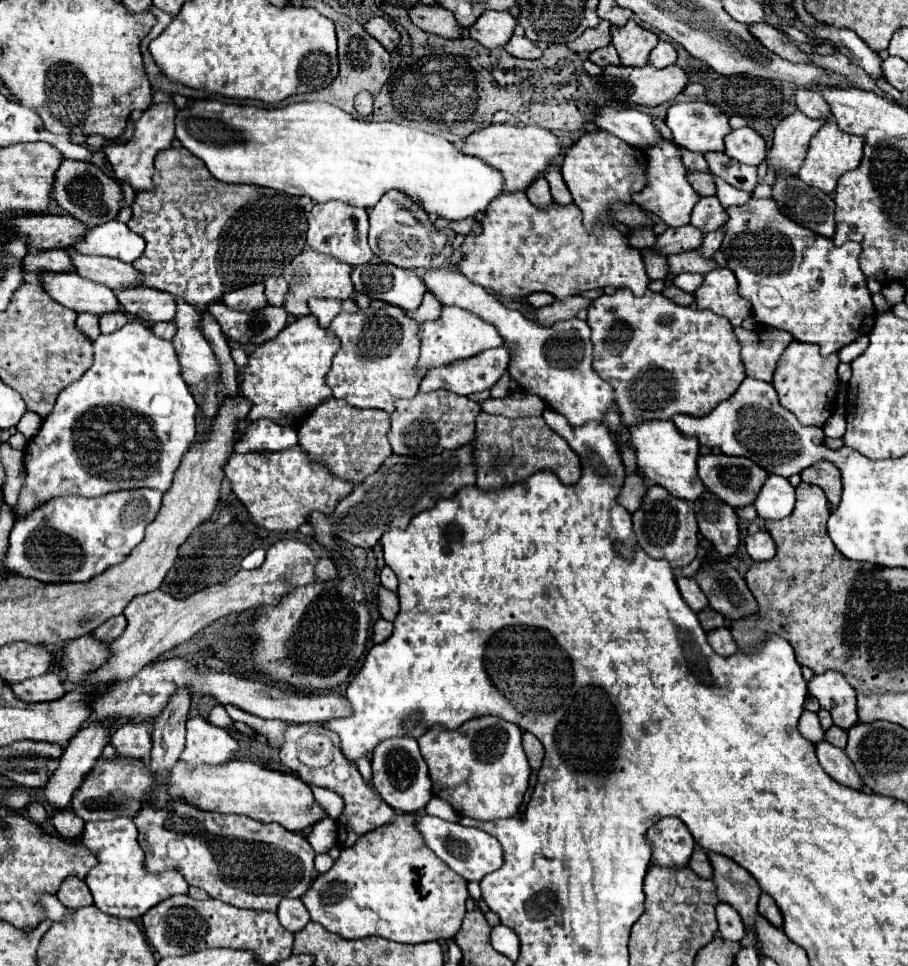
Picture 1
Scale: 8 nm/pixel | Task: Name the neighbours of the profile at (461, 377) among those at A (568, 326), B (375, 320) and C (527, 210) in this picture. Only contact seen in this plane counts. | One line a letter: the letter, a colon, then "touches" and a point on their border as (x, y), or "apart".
A: touches (509, 356)
B: touches (420, 382)
C: apart

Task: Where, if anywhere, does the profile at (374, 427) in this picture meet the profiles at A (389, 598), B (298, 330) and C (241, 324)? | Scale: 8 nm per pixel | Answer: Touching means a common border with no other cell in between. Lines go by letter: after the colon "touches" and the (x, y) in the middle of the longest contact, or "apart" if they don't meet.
A: apart
B: touches (313, 410)
C: apart

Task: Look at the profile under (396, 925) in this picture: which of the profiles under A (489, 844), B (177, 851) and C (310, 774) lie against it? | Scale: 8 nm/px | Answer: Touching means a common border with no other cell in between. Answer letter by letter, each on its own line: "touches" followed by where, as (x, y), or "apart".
A: touches (435, 853)
B: touches (309, 886)
C: touches (369, 831)

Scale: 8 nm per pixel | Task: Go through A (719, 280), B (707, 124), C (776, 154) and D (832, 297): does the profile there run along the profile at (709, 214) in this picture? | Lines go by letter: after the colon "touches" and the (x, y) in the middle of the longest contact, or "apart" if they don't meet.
A: apart
B: apart
C: apart
D: touches (726, 218)

